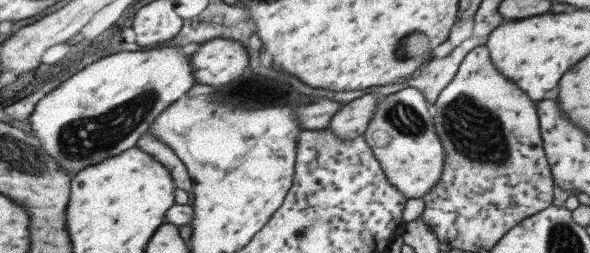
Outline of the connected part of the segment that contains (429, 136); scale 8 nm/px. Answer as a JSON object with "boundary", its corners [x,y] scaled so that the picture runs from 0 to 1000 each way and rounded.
{"boundary":[[[681,344],[664,372],[646,379],[639,395],[629,470],[612,530],[617,542],[617,565],[631,597],[634,628],[641,636],[654,715],[675,759],[680,759],[685,787],[719,783],[720,759],[739,735],[739,719],[746,719],[749,664],[753,664],[753,589],[736,522],[734,466],[722,439],[724,415],[725,407],[712,360],[698,344]]]}

